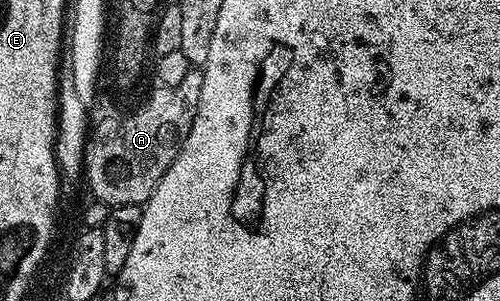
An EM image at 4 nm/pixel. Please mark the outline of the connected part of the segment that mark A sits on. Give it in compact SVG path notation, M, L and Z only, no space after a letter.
M190 67L185 83L173 92L160 92L148 107L133 119L122 123L102 124L89 148L89 180L93 182L103 203L118 208L139 204L144 206L159 186L163 174L175 162L199 110L199 98L203 90L203 71Z

